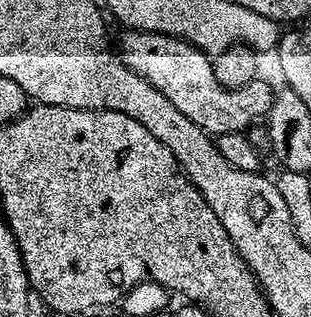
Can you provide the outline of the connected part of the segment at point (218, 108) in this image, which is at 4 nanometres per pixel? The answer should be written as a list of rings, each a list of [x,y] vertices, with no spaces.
[[[128,29],[123,33],[125,34],[124,40],[121,41],[119,50],[122,52],[124,64],[134,73],[141,75],[146,81],[150,81],[150,85],[159,89],[185,117],[190,117],[190,121],[194,121],[194,125],[201,127],[207,135],[219,137],[226,133],[247,132],[249,127],[257,121],[263,120],[267,116],[268,110],[272,108],[274,87],[271,87],[264,80],[264,77],[257,77],[245,87],[238,89],[223,87],[214,73],[213,60],[188,40],[177,39],[174,35],[163,35],[160,31]]]

